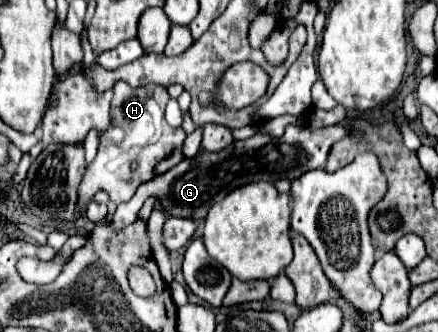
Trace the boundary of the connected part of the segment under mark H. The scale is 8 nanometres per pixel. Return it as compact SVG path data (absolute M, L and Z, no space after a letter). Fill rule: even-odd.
M123 80L115 82L111 102L111 130L103 134L99 152L89 164L79 186L79 212L97 190L105 190L113 204L121 204L135 194L139 184L151 180L155 174L163 174L163 170L169 170L183 160L181 148L185 132L183 128L171 128L165 122L167 102L169 94L165 86L147 84L133 88ZM133 162L137 162L137 170L131 170Z

